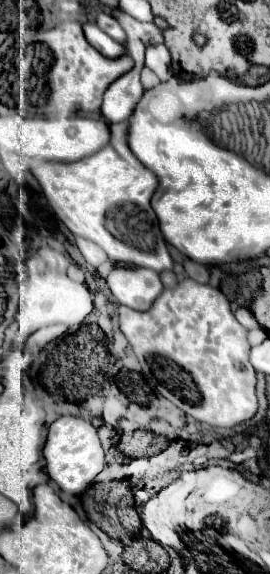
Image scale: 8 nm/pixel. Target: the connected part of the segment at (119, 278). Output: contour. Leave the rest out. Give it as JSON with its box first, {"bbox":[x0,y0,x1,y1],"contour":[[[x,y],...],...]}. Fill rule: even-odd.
{"bbox":[107,267,163,311],"contour":[[[115,267],[107,275],[107,285],[119,305],[147,311],[163,291],[159,273],[139,267]]]}

